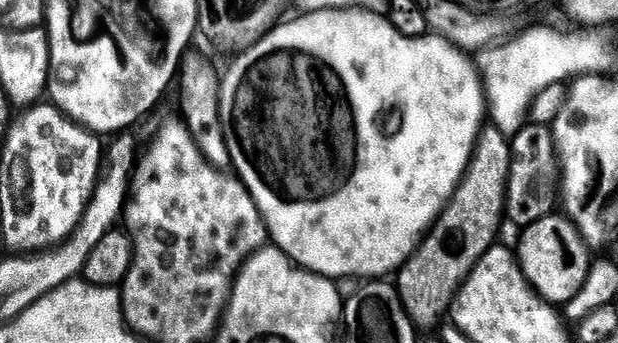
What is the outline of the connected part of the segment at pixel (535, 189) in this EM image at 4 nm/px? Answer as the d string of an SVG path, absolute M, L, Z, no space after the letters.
M530 122L522 127L521 132L512 136L511 169L509 170L509 188L505 194L505 215L513 223L518 223L518 228L524 229L535 221L544 219L545 216L554 214L556 205L559 203L559 156L557 142L553 140L552 130L540 123Z

